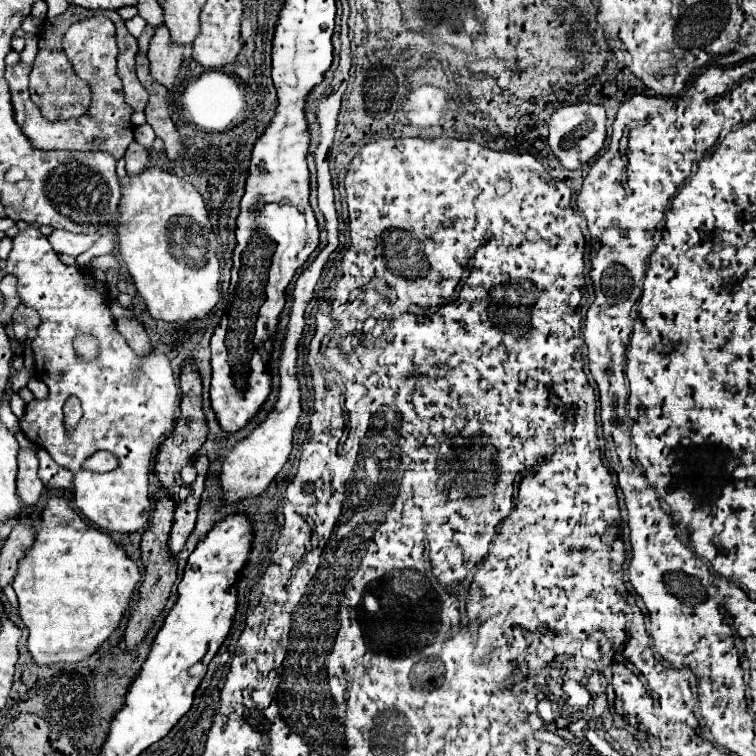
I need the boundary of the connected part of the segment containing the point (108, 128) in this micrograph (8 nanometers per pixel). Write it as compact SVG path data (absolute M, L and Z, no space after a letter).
M90 16L72 24L64 36L64 50L76 74L80 74L80 78L84 78L84 82L88 82L92 90L90 110L82 118L72 118L68 122L48 122L38 110L38 106L30 100L28 74L32 66L18 62L12 68L6 66L6 72L4 72L4 78L10 84L14 120L18 122L20 130L30 140L30 144L38 150L106 150L116 160L122 158L126 148L134 142L134 126L130 122L132 110L124 102L122 82L116 74L118 46L116 46L112 20L104 16Z

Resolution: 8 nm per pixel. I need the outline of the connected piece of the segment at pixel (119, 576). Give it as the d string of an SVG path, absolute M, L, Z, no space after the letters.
M50 498L42 510L42 528L36 532L28 554L18 562L14 592L20 604L20 616L28 628L28 650L36 664L80 662L96 652L118 628L126 612L134 586L140 582L140 568L106 532L86 524L74 508L62 498Z

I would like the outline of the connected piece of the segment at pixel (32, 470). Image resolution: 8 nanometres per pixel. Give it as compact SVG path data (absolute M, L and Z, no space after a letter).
M20 448L16 490L26 506L34 506L42 494L42 480L38 478L38 458L32 448Z

